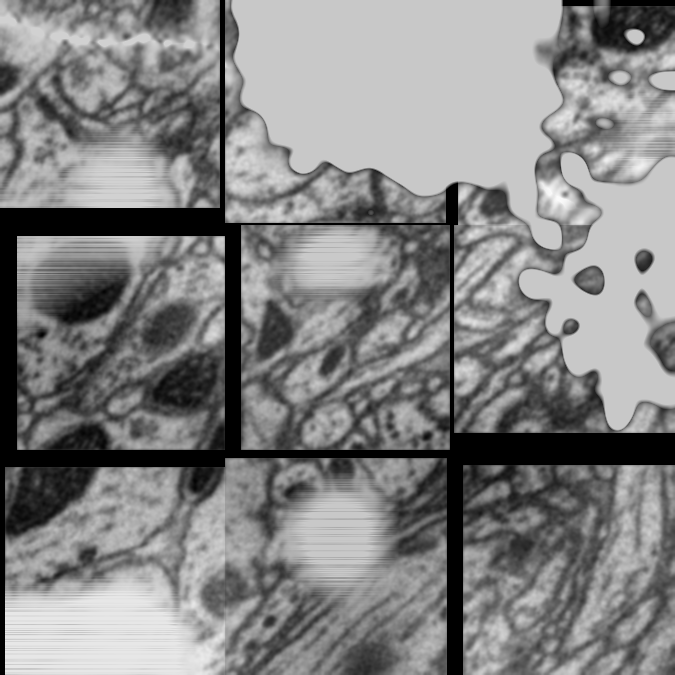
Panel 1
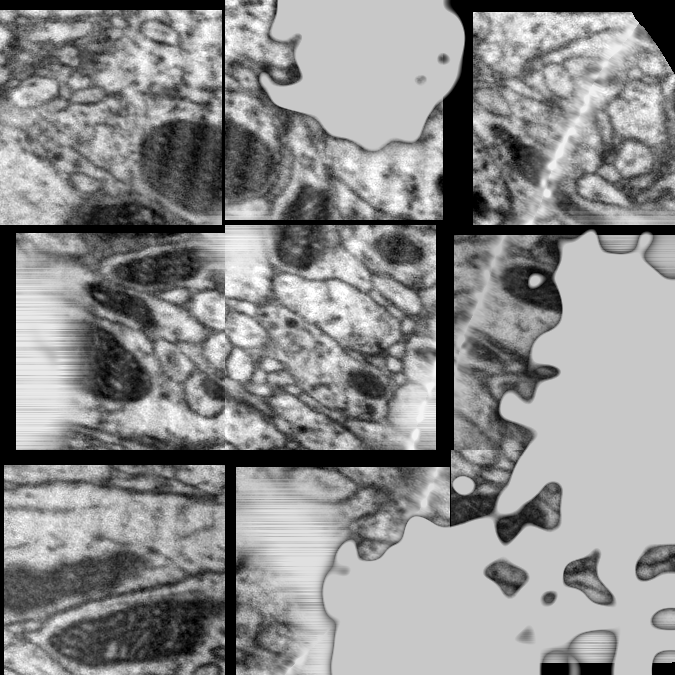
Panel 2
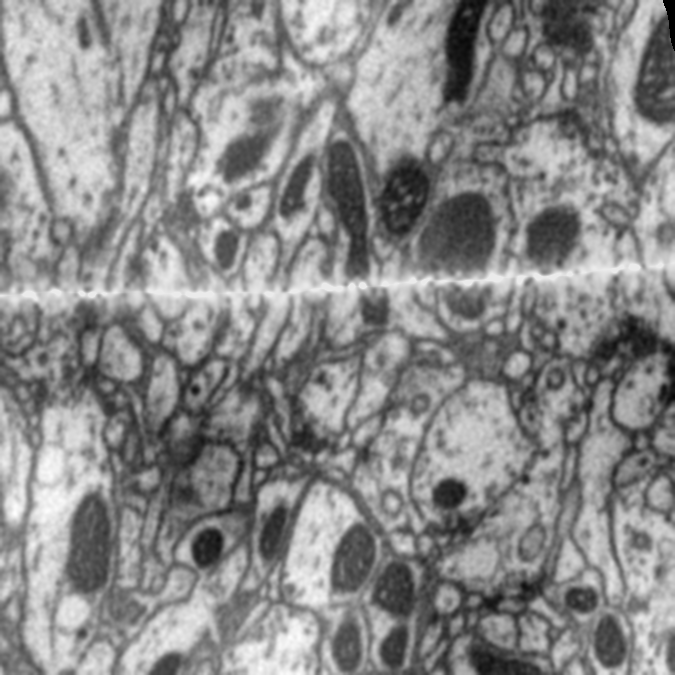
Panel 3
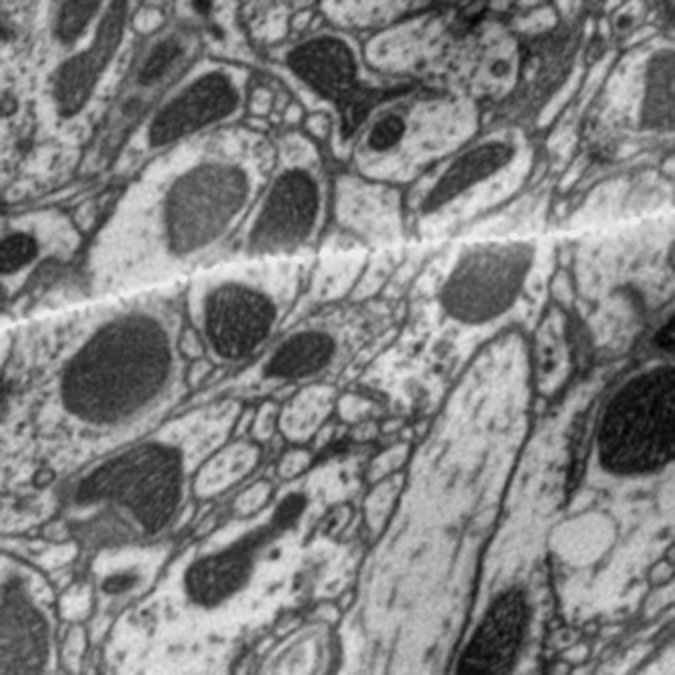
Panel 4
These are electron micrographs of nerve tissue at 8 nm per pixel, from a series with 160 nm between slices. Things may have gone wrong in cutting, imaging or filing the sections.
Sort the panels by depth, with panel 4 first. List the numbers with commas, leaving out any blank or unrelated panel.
4, 2, 3, 1

